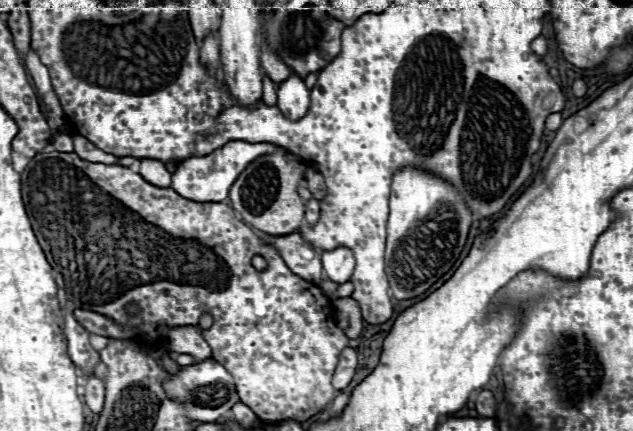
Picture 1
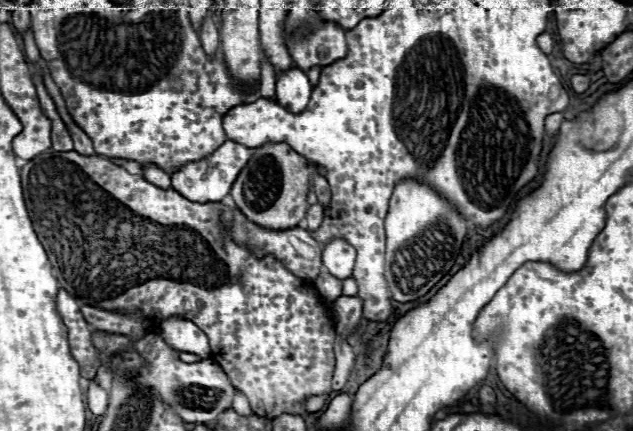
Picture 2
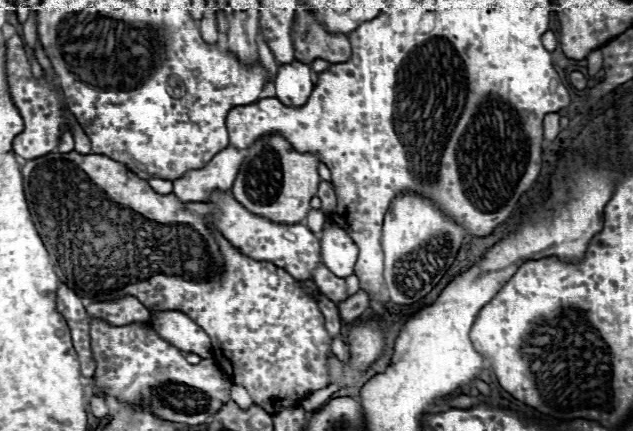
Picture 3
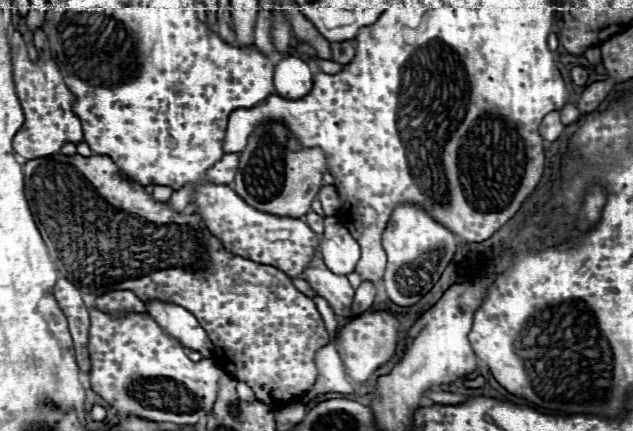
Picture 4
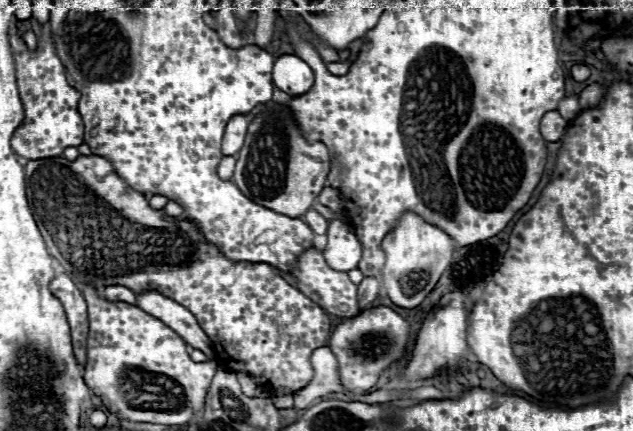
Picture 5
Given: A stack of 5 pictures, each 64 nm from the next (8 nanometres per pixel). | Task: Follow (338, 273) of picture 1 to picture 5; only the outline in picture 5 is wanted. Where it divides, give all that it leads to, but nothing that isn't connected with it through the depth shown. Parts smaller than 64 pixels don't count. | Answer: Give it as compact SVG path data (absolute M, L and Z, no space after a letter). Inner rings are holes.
M330 220L326 234L328 234L328 244L324 248L326 262L340 272L358 268L362 256L362 244L356 238L356 234L340 220Z

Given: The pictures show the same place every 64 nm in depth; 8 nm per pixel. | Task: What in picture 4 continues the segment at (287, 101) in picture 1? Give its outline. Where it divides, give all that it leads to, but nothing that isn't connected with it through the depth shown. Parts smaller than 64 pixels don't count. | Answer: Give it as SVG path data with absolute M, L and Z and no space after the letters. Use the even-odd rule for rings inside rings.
M286 56L274 68L274 88L286 100L298 100L312 90L312 72L302 58Z

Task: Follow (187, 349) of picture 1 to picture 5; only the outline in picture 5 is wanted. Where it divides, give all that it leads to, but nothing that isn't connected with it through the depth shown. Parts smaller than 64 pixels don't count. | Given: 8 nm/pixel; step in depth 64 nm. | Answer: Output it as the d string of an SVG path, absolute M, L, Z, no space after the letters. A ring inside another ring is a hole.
M142 292L136 296L136 306L150 316L162 320L168 328L172 328L186 344L196 350L202 350L206 356L212 356L212 342L204 334L193 314L172 298L160 296L160 292Z

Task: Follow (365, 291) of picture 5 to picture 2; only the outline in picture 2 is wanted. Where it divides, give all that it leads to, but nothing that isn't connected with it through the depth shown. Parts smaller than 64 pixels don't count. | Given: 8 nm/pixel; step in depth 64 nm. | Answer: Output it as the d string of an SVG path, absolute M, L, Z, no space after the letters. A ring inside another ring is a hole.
M340 296L334 302L334 310L336 310L336 318L338 318L338 334L342 336L350 336L360 320L362 320L362 306L364 302L358 296Z

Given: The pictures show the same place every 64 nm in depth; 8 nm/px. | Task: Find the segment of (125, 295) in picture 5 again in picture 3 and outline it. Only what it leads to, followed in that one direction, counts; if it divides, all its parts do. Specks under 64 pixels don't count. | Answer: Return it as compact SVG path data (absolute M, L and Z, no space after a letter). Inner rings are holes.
M124 296L124 300L110 300L108 304L96 304L92 302L86 306L86 312L90 318L102 318L112 326L124 326L124 324L142 324L150 320L150 310L140 304L134 296Z

